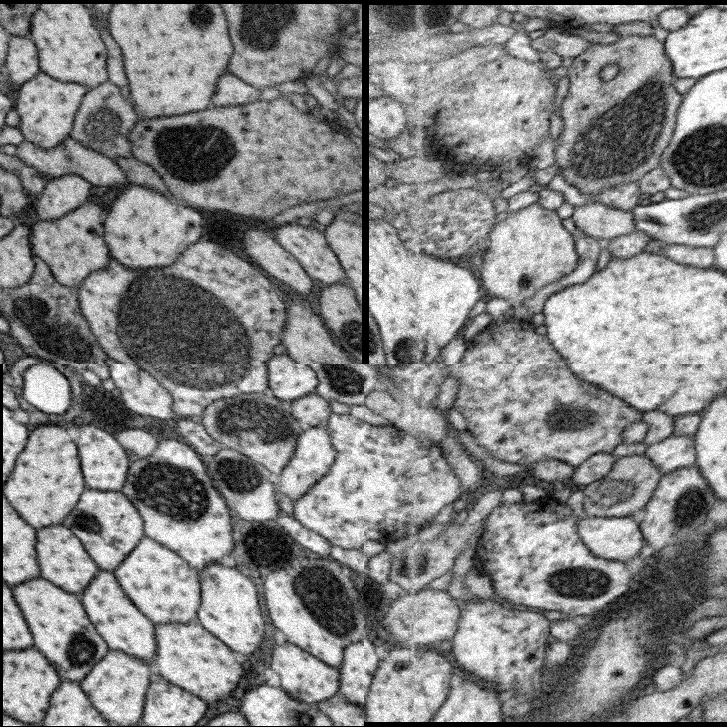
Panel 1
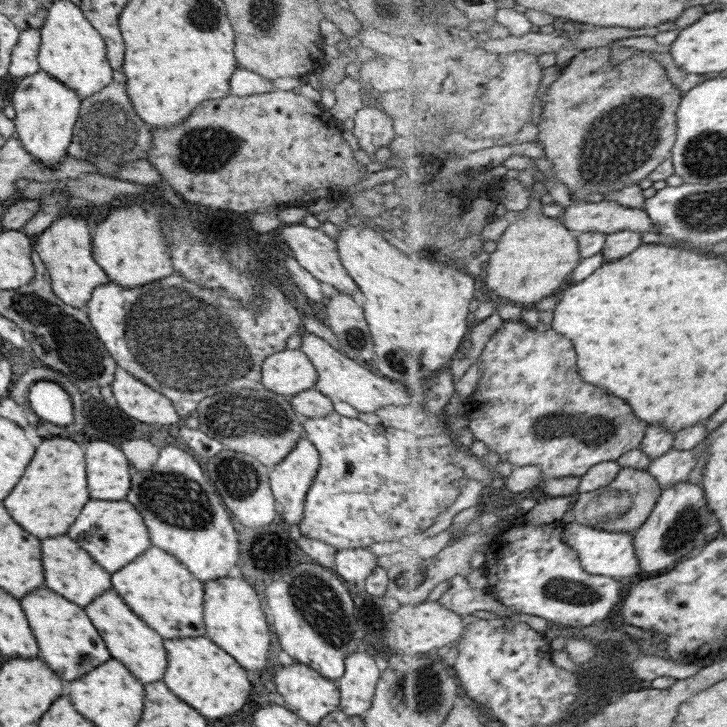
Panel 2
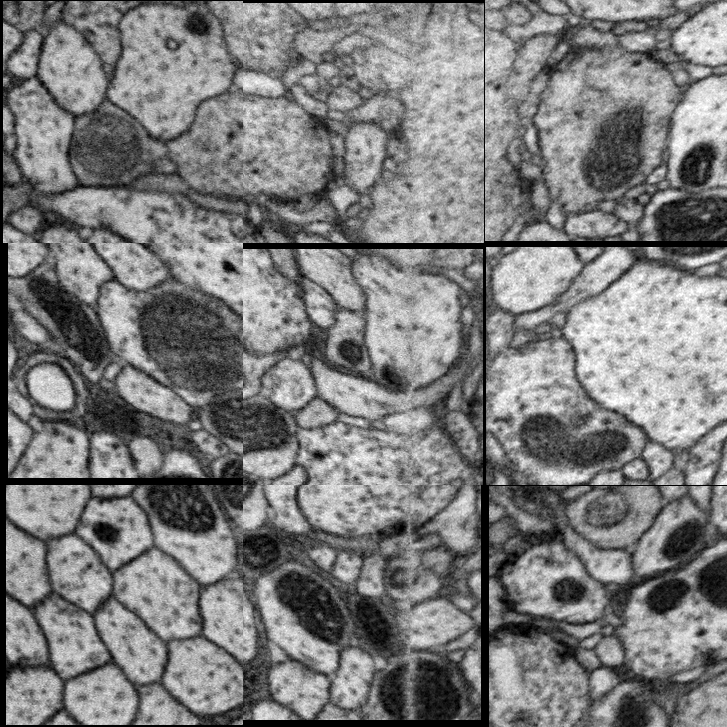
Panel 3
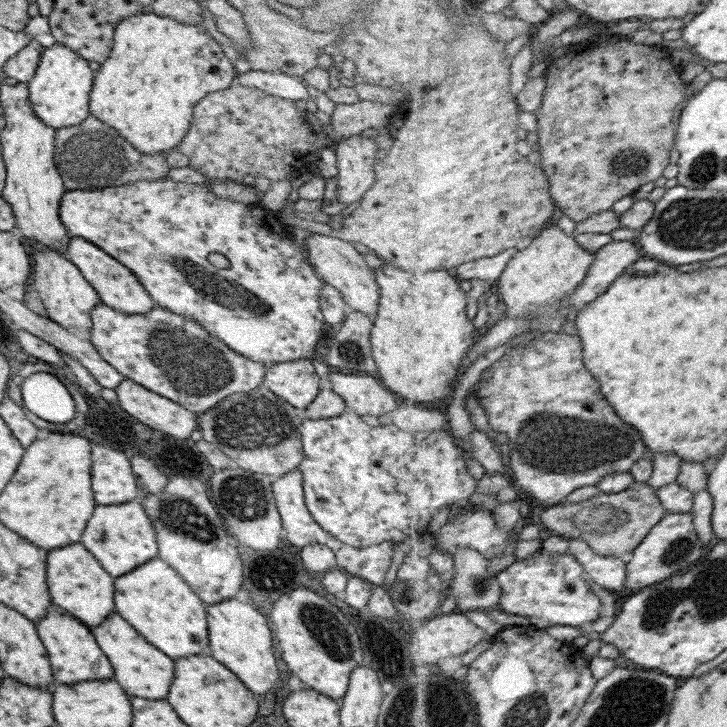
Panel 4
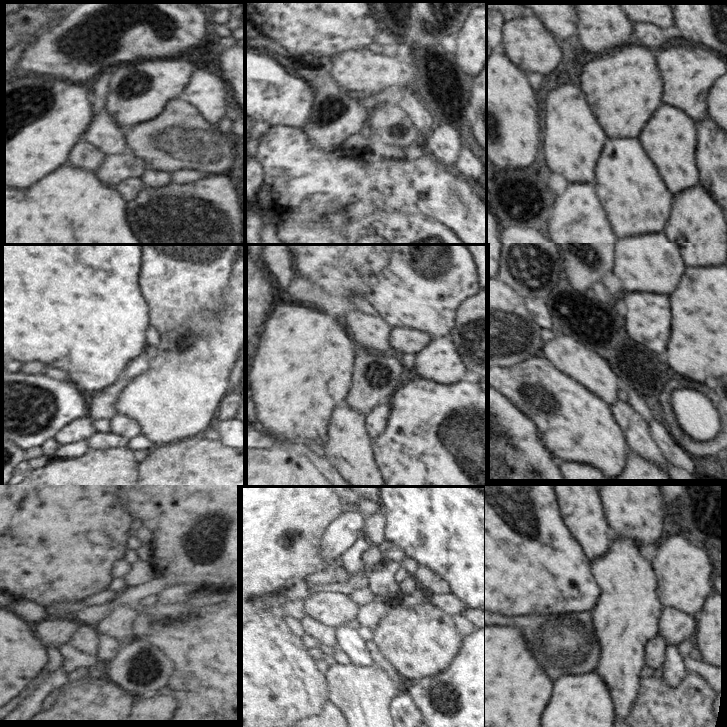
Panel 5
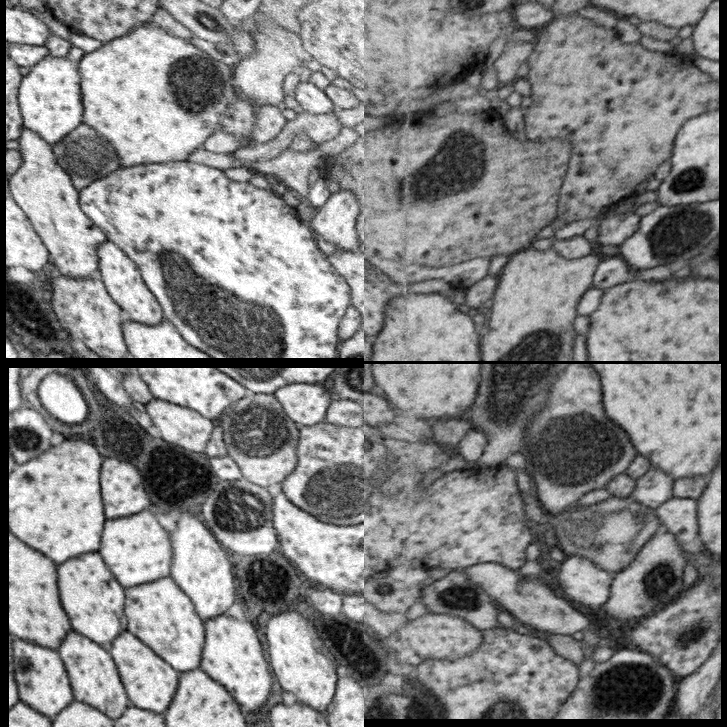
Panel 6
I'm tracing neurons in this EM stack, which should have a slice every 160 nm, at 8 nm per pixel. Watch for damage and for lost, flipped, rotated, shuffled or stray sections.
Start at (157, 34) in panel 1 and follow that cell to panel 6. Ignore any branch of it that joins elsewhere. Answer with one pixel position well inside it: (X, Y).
(152, 96)

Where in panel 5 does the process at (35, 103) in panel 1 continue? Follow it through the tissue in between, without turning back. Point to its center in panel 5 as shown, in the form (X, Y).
(626, 615)

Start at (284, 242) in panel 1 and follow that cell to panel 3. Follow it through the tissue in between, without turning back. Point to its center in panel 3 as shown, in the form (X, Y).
(316, 260)

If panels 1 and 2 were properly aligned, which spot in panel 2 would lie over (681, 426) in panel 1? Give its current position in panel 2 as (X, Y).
(683, 429)

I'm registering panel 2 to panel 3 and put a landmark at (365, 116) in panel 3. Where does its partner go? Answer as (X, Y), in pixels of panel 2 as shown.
(364, 115)

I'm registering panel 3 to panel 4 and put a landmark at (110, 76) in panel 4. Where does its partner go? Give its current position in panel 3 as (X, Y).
(115, 73)

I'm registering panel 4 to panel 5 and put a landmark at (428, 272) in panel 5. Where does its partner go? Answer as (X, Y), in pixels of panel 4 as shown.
(339, 477)

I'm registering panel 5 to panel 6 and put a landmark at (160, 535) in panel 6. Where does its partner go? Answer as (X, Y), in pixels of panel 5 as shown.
(615, 258)

